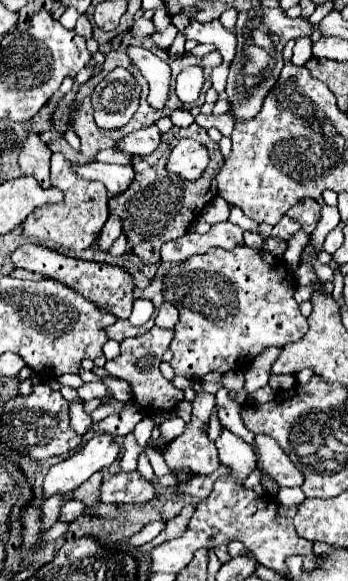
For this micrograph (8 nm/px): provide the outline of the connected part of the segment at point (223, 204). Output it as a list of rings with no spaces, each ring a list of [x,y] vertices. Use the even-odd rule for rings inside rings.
[[[215,197],[215,199],[213,199],[213,201],[203,209],[201,217],[203,217],[203,219],[207,219],[207,223],[209,223],[209,225],[213,225],[213,223],[227,221],[229,213],[231,213],[229,203],[227,203],[225,199],[221,199],[221,197]]]

